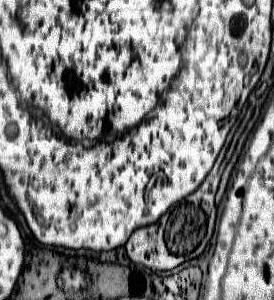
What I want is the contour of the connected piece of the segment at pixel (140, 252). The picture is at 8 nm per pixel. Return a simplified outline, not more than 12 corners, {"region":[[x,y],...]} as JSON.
{"region":[[139,228],[125,244],[131,262],[173,270],[163,228]]}

